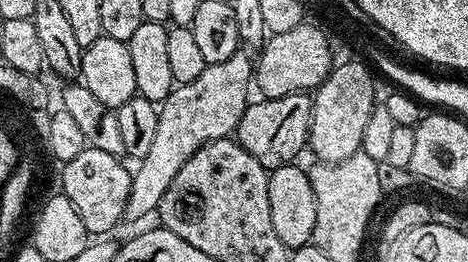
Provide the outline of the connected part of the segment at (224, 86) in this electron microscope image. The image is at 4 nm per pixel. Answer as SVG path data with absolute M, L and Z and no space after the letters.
M246 50L235 51L226 61L208 64L196 80L173 87L169 97L160 104L152 147L132 172L126 222L138 224L145 214L158 210L161 197L185 161L204 144L228 138L238 128L249 102L247 86L250 88L253 83L253 55Z

